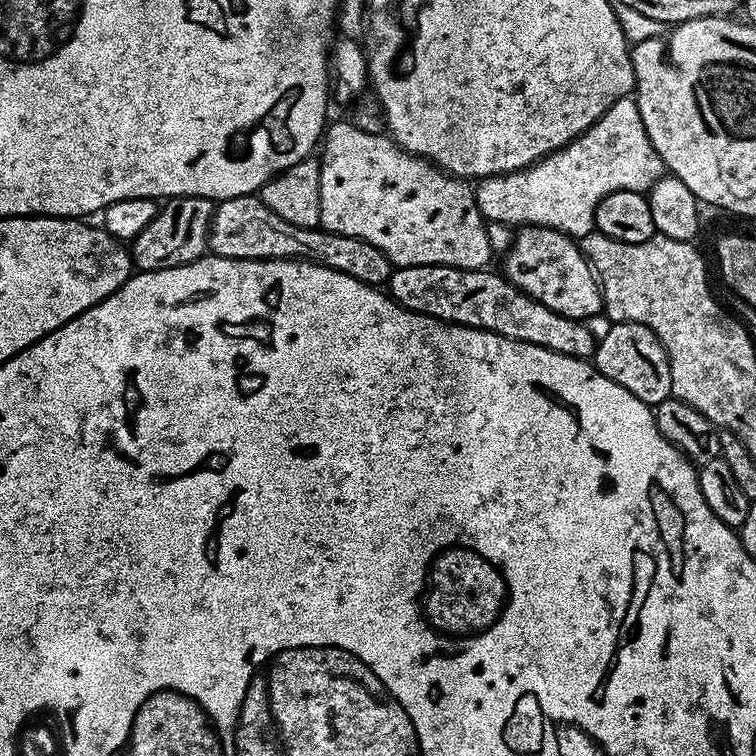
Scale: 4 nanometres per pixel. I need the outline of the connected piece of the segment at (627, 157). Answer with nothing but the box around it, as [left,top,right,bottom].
[475,96,666,238]

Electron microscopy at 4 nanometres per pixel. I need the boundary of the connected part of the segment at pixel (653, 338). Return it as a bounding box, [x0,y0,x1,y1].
[594,322,672,406]

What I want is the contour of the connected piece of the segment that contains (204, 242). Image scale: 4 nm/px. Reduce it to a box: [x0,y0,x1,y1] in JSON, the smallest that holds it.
[130,196,213,272]

